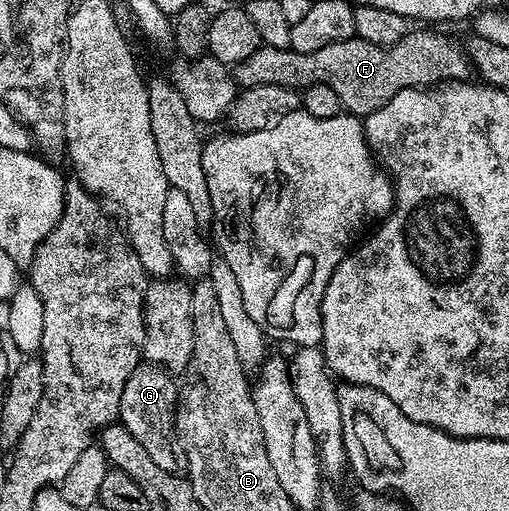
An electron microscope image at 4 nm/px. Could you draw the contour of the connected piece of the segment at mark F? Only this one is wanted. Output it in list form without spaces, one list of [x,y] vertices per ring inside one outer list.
[[[430,27],[415,29],[390,46],[366,42],[357,36],[328,43],[328,47],[320,47],[320,51],[303,53],[292,48],[277,49],[261,44],[252,55],[248,55],[248,59],[233,66],[232,72],[242,89],[275,84],[301,91],[313,85],[327,85],[336,91],[345,112],[365,119],[372,111],[380,111],[380,107],[400,91],[464,81],[471,76],[470,58],[459,42],[457,45],[452,38],[433,33]]]

